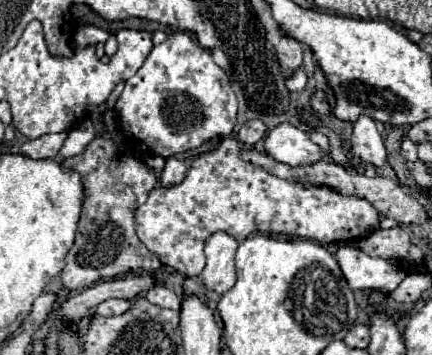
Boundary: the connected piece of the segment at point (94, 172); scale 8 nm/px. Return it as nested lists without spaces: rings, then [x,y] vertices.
[[[95,138],[79,156],[63,160],[81,174],[87,196],[73,248],[65,258],[61,282],[65,290],[83,290],[103,278],[117,278],[129,270],[157,270],[159,258],[151,254],[135,234],[135,210],[155,188],[155,174],[139,160],[117,152],[109,138]]]

